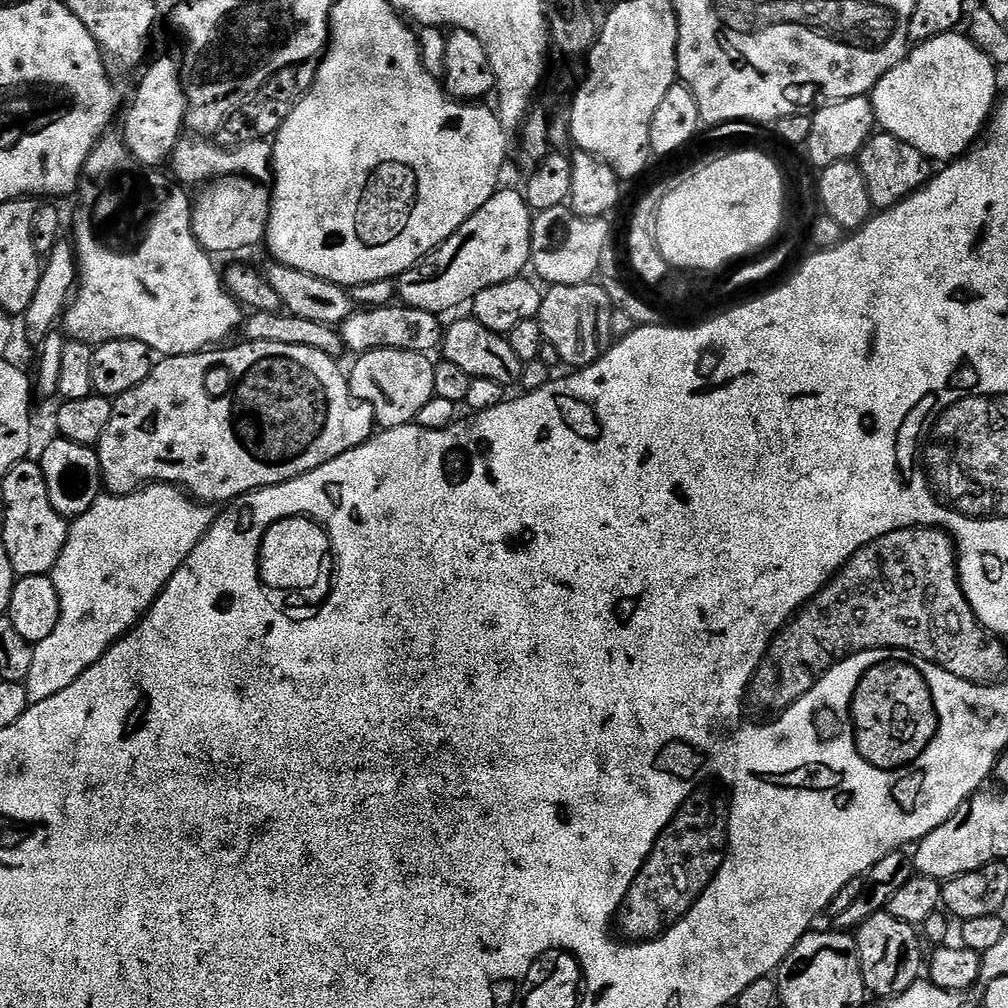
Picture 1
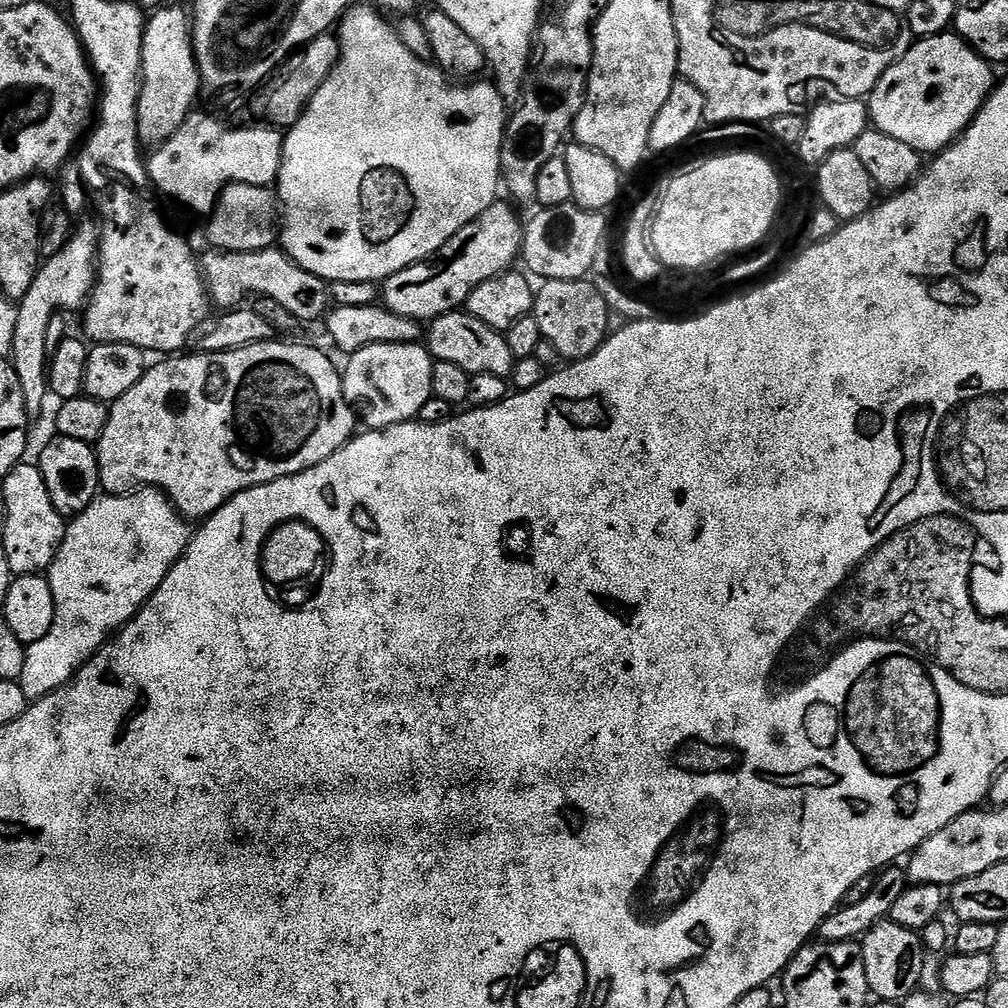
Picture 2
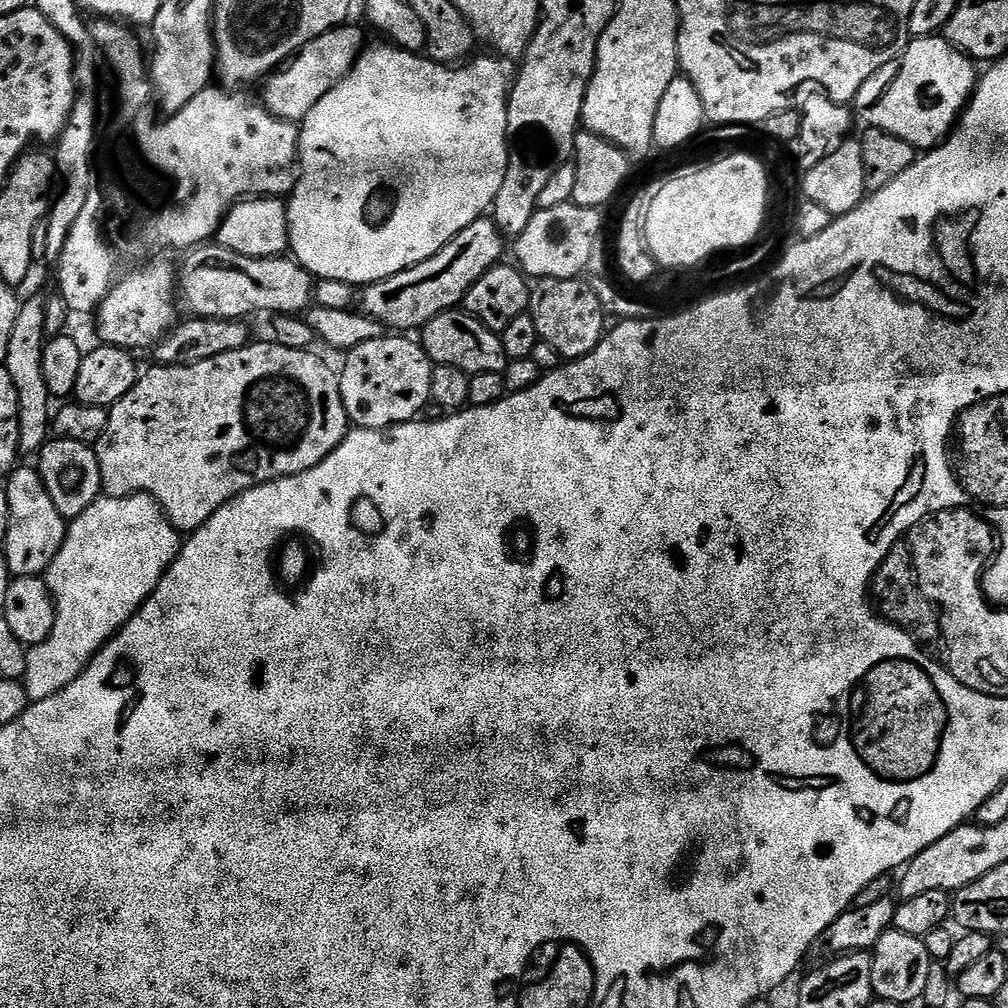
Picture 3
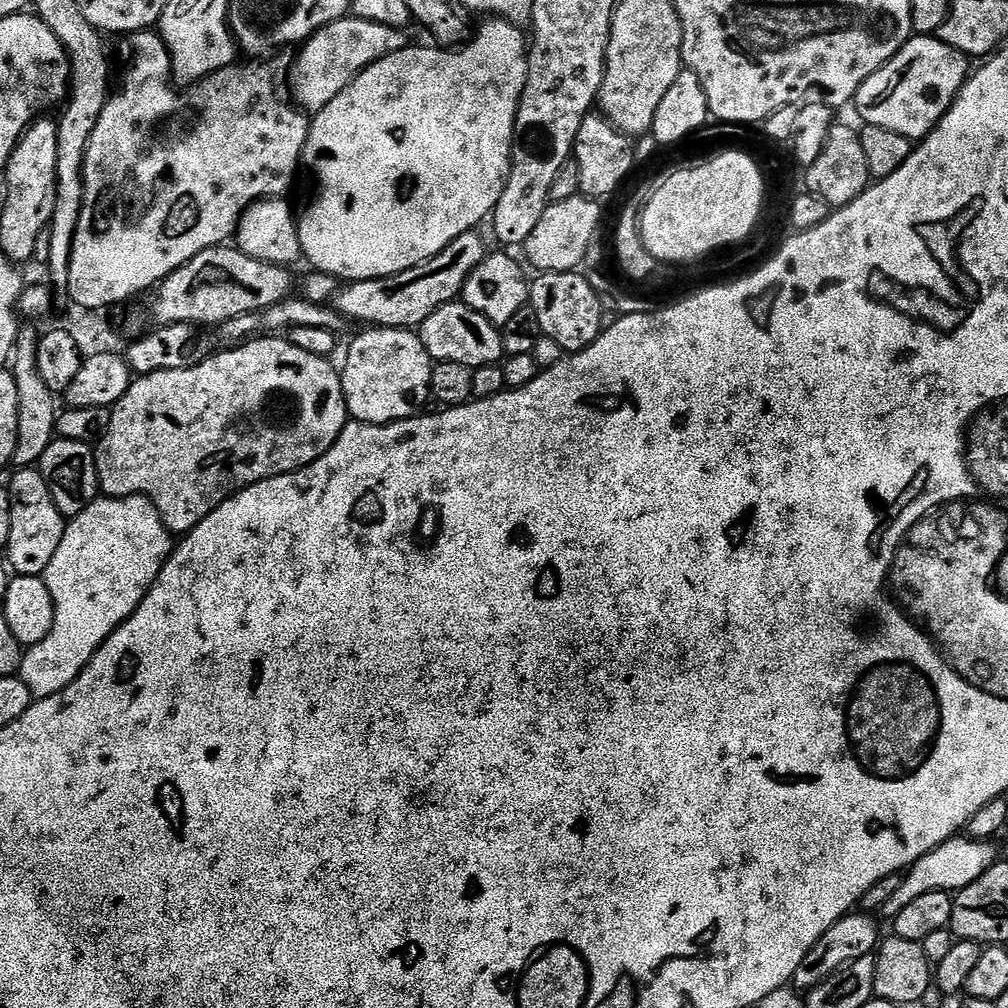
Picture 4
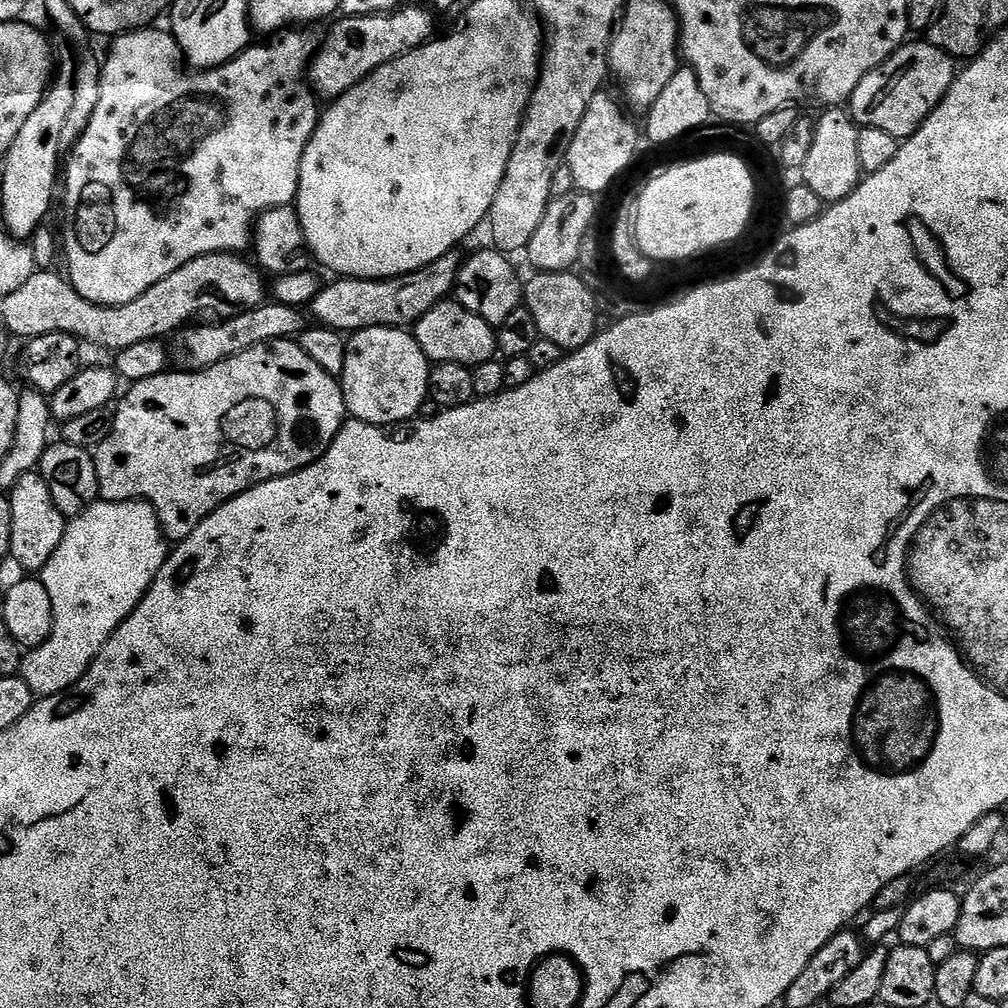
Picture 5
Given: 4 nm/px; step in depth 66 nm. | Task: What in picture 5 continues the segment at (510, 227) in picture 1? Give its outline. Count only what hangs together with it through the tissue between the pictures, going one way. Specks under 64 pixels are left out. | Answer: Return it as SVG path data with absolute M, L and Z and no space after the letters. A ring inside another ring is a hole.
M453 250L438 258L433 264L419 268L417 272L411 272L405 276L391 276L388 280L353 280L351 278L333 279L333 284L325 283L320 292L313 298L310 312L317 316L319 323L325 328L332 328L341 334L360 332L363 328L402 328L415 326L436 304L445 299L444 296L456 287L456 275L462 263L459 251Z

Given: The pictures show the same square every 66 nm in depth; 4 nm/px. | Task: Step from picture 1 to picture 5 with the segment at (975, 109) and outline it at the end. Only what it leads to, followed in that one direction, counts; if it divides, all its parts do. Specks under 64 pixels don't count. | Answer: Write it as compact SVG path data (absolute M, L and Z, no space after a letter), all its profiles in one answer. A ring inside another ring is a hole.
M905 43L883 66L858 82L850 101L850 115L857 125L878 126L878 130L886 130L886 134L907 138L914 135L927 116L940 105L958 75L957 61L933 44L912 43Z

